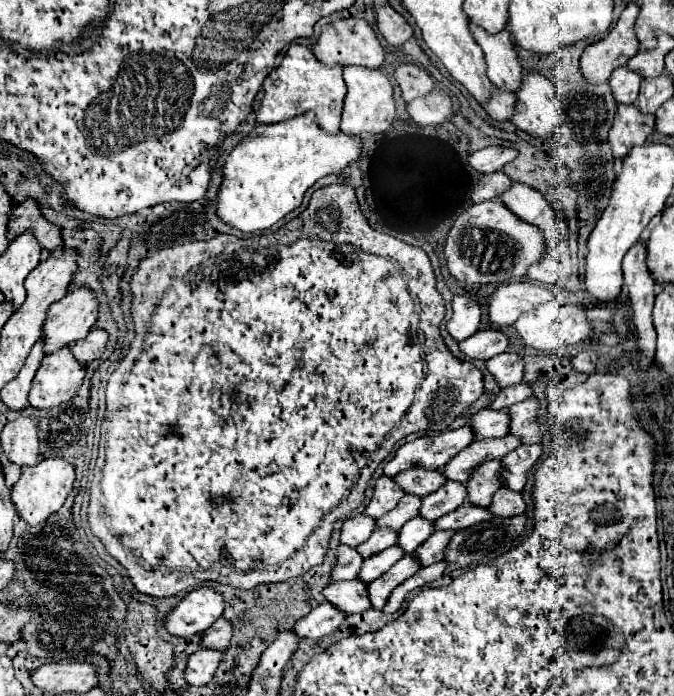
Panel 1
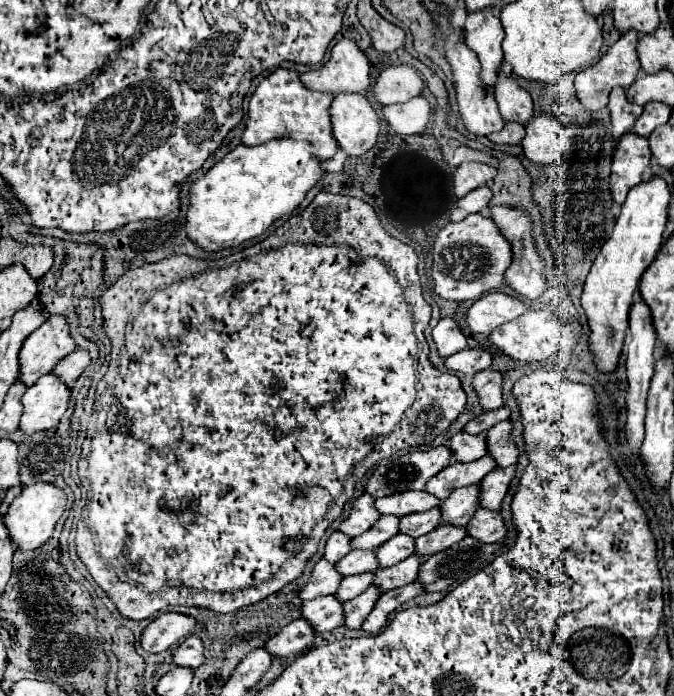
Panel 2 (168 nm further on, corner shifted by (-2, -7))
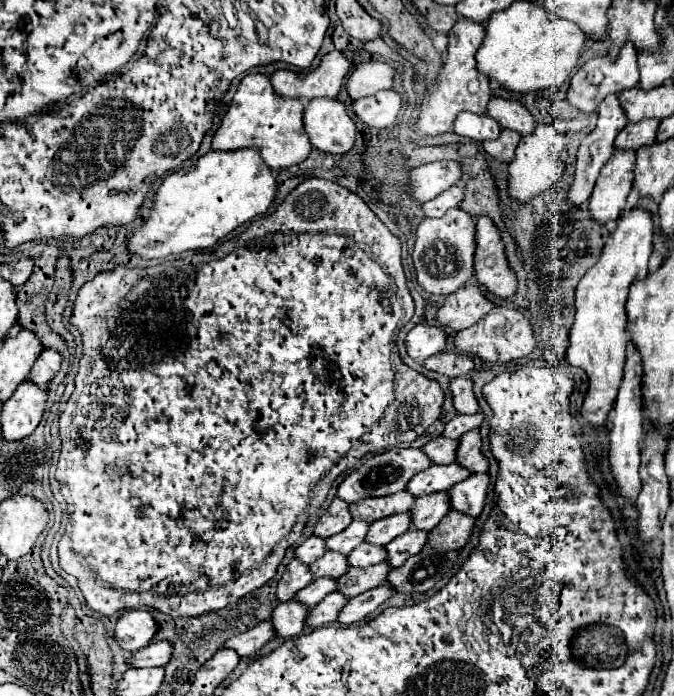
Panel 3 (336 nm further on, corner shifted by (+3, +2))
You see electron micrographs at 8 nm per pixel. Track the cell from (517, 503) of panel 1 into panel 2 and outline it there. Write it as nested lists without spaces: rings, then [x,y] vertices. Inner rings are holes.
[[[478,508],[466,528],[468,528],[470,536],[474,536],[486,544],[502,542],[508,532],[502,514],[498,510],[486,510],[486,508]]]

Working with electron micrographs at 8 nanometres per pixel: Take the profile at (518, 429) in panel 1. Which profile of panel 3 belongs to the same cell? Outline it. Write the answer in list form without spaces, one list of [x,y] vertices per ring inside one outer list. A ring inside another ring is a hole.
[[[477,429],[465,433],[465,437],[459,439],[455,461],[471,473],[485,473],[487,471],[489,463],[481,455],[481,435]]]

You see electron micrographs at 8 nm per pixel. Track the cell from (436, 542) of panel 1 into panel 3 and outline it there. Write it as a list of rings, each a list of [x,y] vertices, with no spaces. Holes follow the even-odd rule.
[[[377,563],[365,569],[349,569],[345,575],[337,579],[337,591],[343,593],[347,599],[357,597],[373,587],[379,587],[385,583],[385,573],[389,573],[391,567],[385,563]]]

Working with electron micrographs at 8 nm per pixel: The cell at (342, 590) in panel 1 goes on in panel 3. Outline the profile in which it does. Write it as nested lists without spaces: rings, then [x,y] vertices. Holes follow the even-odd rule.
[[[285,601],[279,603],[271,615],[271,625],[275,629],[277,637],[297,637],[301,629],[305,629],[305,617],[307,617],[307,607],[297,603],[297,601]]]

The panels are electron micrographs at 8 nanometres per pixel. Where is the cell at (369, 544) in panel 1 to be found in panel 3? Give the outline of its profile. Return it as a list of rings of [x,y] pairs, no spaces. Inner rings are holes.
[[[325,553],[323,557],[319,557],[313,565],[309,565],[309,571],[313,573],[315,579],[319,577],[341,577],[341,573],[345,573],[345,569],[349,569],[349,565],[345,565],[345,555],[339,553]]]

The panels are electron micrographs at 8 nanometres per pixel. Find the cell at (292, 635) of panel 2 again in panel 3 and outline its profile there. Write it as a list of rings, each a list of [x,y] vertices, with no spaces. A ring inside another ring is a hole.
[[[263,621],[261,625],[255,625],[253,629],[227,639],[223,643],[223,649],[233,649],[239,657],[251,657],[273,637],[275,637],[273,635],[273,625],[269,621]]]

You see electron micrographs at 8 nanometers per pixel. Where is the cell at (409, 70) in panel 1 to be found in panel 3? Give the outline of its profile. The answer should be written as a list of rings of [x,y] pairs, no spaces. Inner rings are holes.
[[[369,61],[357,65],[347,79],[347,93],[351,99],[369,97],[381,89],[391,89],[395,67],[383,61]]]

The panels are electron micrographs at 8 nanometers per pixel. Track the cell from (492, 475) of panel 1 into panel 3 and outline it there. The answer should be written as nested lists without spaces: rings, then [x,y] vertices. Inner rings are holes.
[[[431,493],[415,499],[409,517],[415,529],[431,531],[447,513],[449,513],[449,501],[445,501],[445,493],[435,493],[435,495]]]

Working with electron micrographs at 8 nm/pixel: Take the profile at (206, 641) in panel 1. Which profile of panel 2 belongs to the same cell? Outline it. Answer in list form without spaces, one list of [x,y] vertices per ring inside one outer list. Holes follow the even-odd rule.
[[[188,636],[174,652],[174,664],[198,668],[204,664],[204,642],[198,636]]]

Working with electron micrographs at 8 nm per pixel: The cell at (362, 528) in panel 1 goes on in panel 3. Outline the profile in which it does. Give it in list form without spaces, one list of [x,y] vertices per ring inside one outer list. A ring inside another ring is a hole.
[[[307,537],[295,547],[295,559],[299,559],[305,565],[311,565],[325,553],[325,539],[321,537]]]

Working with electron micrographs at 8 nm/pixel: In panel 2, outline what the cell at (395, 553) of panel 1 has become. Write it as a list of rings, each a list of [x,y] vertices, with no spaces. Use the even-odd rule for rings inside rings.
[[[366,572],[366,574],[356,574],[356,576],[346,576],[346,578],[342,580],[342,586],[338,588],[336,596],[338,596],[342,602],[346,602],[346,600],[350,600],[350,598],[356,598],[358,594],[362,594],[364,588],[372,586],[374,574],[376,574],[376,572]]]

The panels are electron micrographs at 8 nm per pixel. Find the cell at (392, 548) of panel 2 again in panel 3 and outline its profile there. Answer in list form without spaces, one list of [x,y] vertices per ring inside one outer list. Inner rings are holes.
[[[357,545],[349,555],[347,555],[347,563],[349,567],[371,567],[375,563],[385,561],[385,549],[377,549],[377,545]]]

